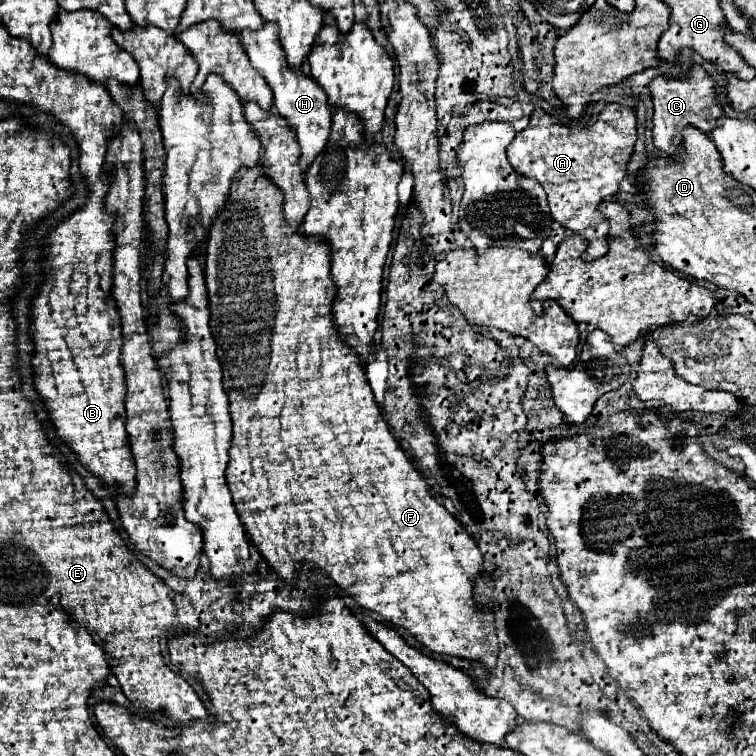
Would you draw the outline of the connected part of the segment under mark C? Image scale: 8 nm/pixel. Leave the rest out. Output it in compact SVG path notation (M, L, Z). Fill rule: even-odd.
M693 66L685 80L679 78L665 78L659 76L651 82L651 94L655 104L655 116L653 116L653 142L659 150L673 156L675 150L683 144L681 132L687 126L695 126L701 132L711 132L719 118L723 116L721 102L717 102L717 82L709 78L709 74L701 66Z

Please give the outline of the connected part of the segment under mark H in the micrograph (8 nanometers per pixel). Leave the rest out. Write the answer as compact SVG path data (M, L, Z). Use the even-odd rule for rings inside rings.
M265 22L261 30L243 30L239 38L241 38L243 48L247 50L251 66L257 68L265 76L267 84L271 86L273 96L275 96L275 108L289 122L289 126L297 132L297 140L303 152L299 164L303 166L303 170L307 170L313 158L327 144L329 130L331 130L331 106L327 102L325 90L319 88L311 76L291 70L287 56L283 54L283 46L279 46L279 34L277 34L275 22Z

